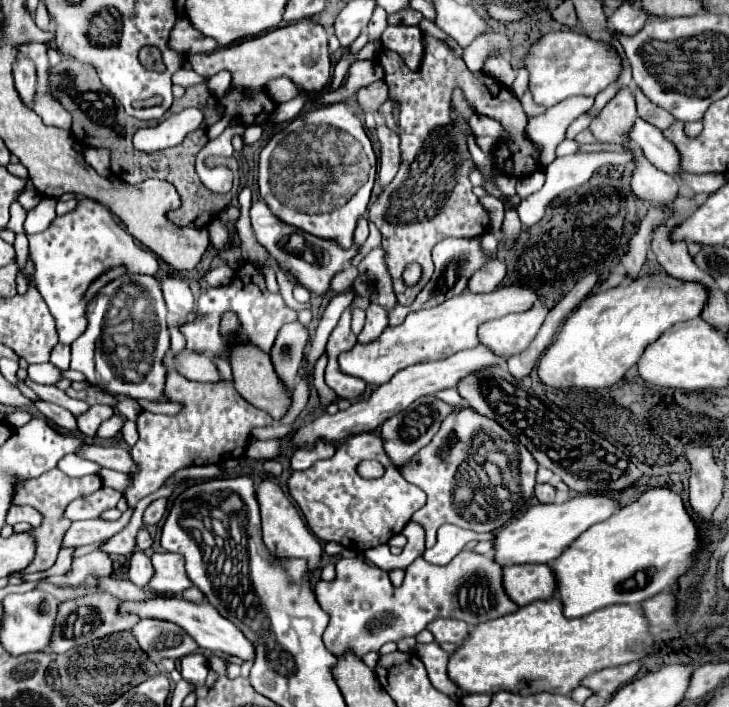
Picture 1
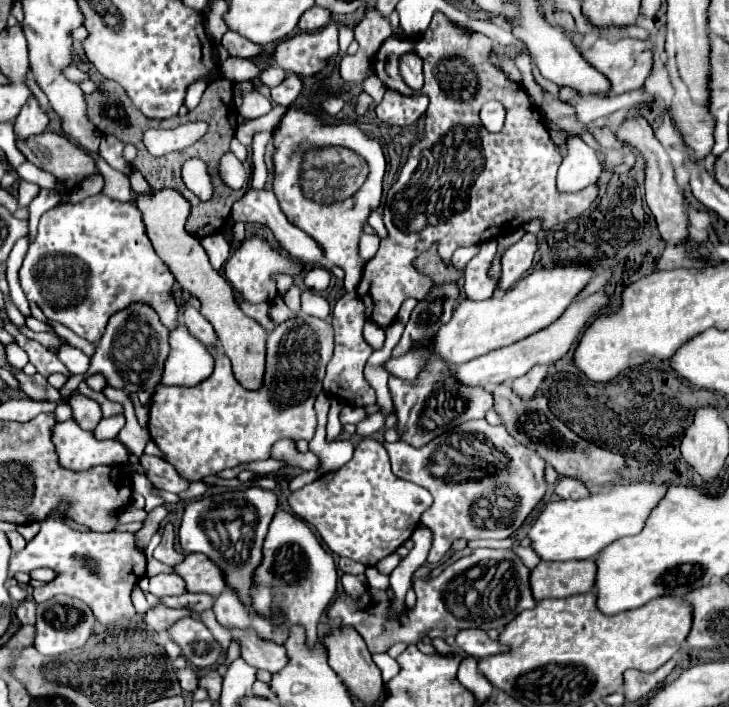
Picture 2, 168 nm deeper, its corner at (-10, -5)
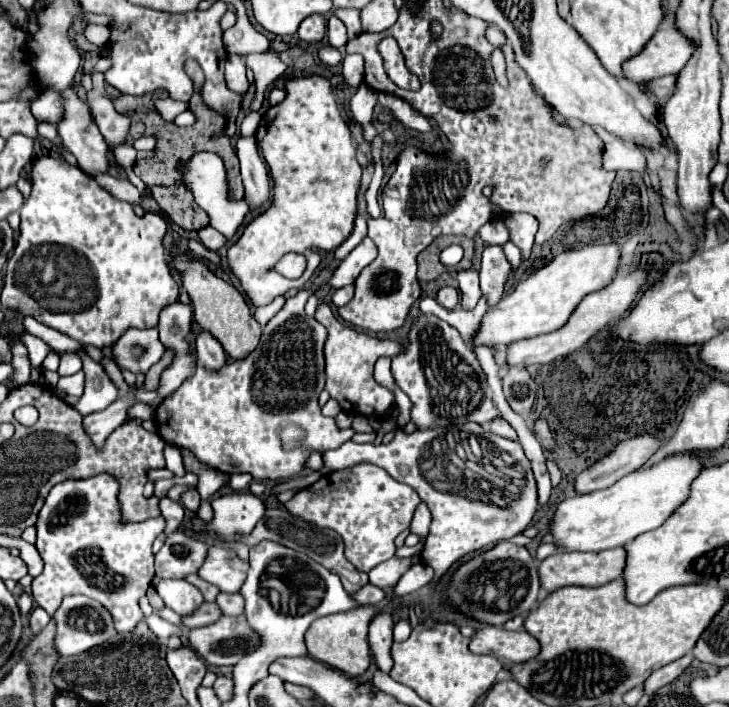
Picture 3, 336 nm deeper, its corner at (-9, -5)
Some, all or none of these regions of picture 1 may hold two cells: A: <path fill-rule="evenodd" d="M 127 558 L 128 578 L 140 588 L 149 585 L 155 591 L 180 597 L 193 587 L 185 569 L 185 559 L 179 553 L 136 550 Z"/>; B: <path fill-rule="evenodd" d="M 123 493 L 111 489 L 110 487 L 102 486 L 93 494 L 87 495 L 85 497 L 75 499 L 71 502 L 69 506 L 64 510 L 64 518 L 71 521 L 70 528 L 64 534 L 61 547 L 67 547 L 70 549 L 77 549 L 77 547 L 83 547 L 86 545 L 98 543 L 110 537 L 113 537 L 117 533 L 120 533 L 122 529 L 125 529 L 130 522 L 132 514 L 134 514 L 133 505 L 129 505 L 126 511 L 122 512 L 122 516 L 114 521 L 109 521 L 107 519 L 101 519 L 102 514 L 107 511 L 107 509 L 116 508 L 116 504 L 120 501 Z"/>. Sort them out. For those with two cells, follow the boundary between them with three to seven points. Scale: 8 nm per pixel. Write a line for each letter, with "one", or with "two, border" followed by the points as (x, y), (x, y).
A: two, border (150, 553), (149, 558), (154, 572), (149, 580), (149, 584)
B: two, border (100, 518), (80, 519), (71, 522)

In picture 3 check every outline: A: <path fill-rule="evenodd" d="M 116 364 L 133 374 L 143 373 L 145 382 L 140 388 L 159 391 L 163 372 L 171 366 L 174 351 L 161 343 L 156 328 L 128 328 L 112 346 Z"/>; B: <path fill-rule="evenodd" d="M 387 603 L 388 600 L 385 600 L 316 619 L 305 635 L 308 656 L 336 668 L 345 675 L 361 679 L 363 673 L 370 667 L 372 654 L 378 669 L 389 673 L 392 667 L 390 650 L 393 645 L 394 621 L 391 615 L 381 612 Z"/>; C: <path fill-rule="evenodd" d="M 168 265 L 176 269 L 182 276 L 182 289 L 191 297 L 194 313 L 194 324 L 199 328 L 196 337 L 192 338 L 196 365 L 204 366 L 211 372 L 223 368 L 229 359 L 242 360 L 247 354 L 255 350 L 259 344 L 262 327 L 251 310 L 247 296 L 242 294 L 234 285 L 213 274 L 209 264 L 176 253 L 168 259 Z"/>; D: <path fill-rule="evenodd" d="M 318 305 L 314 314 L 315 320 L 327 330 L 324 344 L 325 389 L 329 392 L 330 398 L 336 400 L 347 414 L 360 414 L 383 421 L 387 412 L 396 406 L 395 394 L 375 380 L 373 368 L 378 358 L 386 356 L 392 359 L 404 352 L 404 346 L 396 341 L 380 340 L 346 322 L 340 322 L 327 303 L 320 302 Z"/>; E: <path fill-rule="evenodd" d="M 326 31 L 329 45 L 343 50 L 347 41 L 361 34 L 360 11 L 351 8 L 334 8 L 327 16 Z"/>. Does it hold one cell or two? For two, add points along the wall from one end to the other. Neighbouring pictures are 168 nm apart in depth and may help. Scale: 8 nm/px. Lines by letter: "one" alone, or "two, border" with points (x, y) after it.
A: two, border (166, 348), (158, 361), (144, 375)
B: two, border (380, 611), (367, 627), (367, 641), (371, 653)
C: two, border (199, 329), (206, 330), (220, 344), (229, 358)
D: one
E: two, border (332, 12), (344, 23), (349, 39)

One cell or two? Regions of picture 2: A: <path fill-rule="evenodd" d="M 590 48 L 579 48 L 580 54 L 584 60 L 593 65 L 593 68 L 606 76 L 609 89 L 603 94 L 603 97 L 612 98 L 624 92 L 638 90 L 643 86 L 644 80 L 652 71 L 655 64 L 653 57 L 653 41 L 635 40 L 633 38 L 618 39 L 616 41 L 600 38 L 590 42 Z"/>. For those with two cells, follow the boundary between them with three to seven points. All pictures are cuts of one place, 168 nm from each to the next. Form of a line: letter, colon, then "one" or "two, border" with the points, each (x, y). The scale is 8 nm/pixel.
A: one

